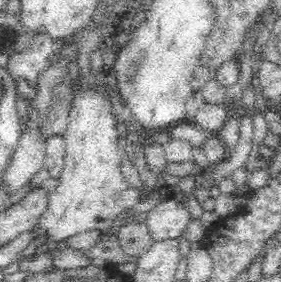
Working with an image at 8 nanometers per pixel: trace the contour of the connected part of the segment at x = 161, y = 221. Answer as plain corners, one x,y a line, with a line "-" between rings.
170,196
158,203
150,209
145,219
150,235
156,242
178,237
191,222
192,216
188,210
177,196

